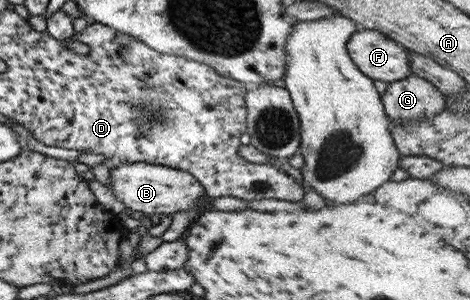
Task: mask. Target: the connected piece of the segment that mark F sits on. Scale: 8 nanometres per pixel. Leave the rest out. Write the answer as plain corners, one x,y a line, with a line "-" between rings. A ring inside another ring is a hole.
359,28
346,49
357,70
371,80
390,83
412,74
409,51
379,31

